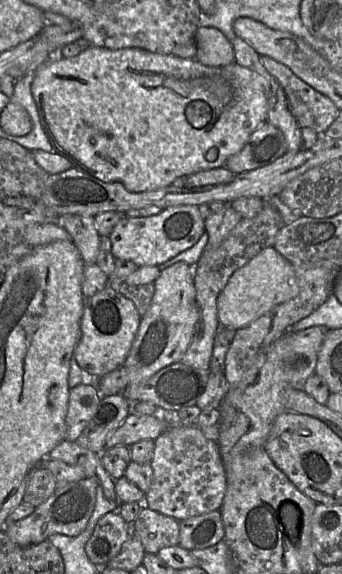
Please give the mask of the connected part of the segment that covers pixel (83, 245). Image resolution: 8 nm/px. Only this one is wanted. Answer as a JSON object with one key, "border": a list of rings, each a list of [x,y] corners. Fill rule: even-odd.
{"border":[[[64,215],[58,223],[69,234],[85,264],[96,263],[100,251],[100,234],[95,226],[94,217]]]}

